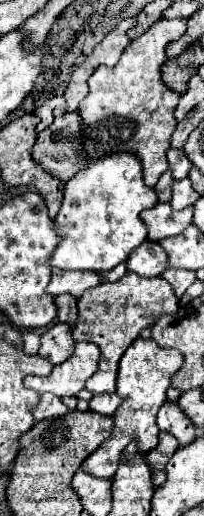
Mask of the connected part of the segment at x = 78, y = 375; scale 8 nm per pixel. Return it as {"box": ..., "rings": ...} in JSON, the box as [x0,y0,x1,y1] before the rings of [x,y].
{"box":[24,343,100,397],"rings":[[[76,343],[74,357],[56,365],[48,377],[26,377],[24,385],[38,393],[54,393],[58,397],[78,395],[96,371],[100,349],[94,343]]]}

